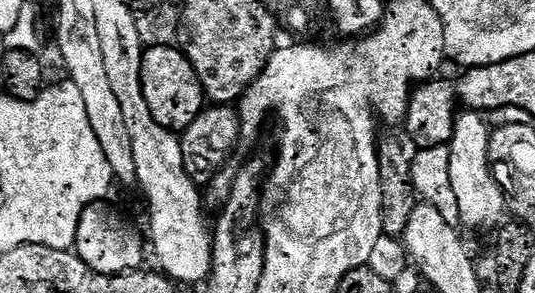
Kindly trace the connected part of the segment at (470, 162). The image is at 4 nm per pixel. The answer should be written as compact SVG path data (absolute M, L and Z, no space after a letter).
M461 111L458 112L453 122L453 138L449 140L448 144L450 151L451 188L455 193L456 202L459 203L462 226L468 227L470 225L473 229L491 228L490 230L492 230L506 220L507 210L505 208L503 191L499 187L499 183L495 183L493 172L489 166L489 134L491 129L490 126L485 126L485 121L481 117L484 116L477 111Z

